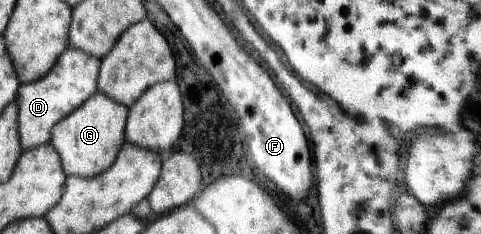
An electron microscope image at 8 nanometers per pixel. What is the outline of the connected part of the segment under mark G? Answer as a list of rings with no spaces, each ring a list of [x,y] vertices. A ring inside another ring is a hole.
[[[98,92],[73,114],[57,123],[52,131],[51,144],[61,156],[67,177],[95,178],[106,172],[125,143],[125,119],[128,119],[127,106]]]

